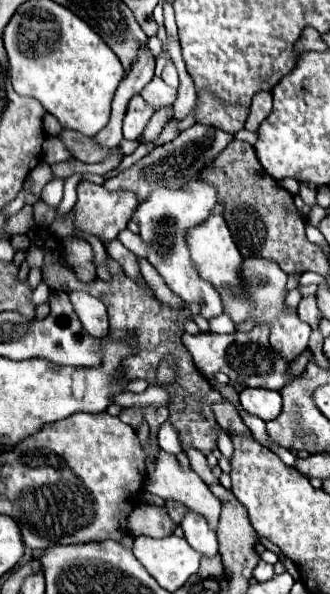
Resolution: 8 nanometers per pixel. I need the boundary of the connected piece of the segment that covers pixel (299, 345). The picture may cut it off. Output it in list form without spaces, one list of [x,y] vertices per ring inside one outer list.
[[[246,257],[242,261],[242,287],[246,291],[246,297],[240,297],[232,293],[228,287],[224,287],[222,305],[224,315],[228,315],[236,327],[246,321],[270,325],[270,343],[274,345],[274,349],[282,353],[286,359],[294,359],[308,347],[308,337],[312,329],[308,323],[300,321],[296,309],[290,309],[286,305],[286,279],[288,275],[280,269],[278,263],[260,257]]]

